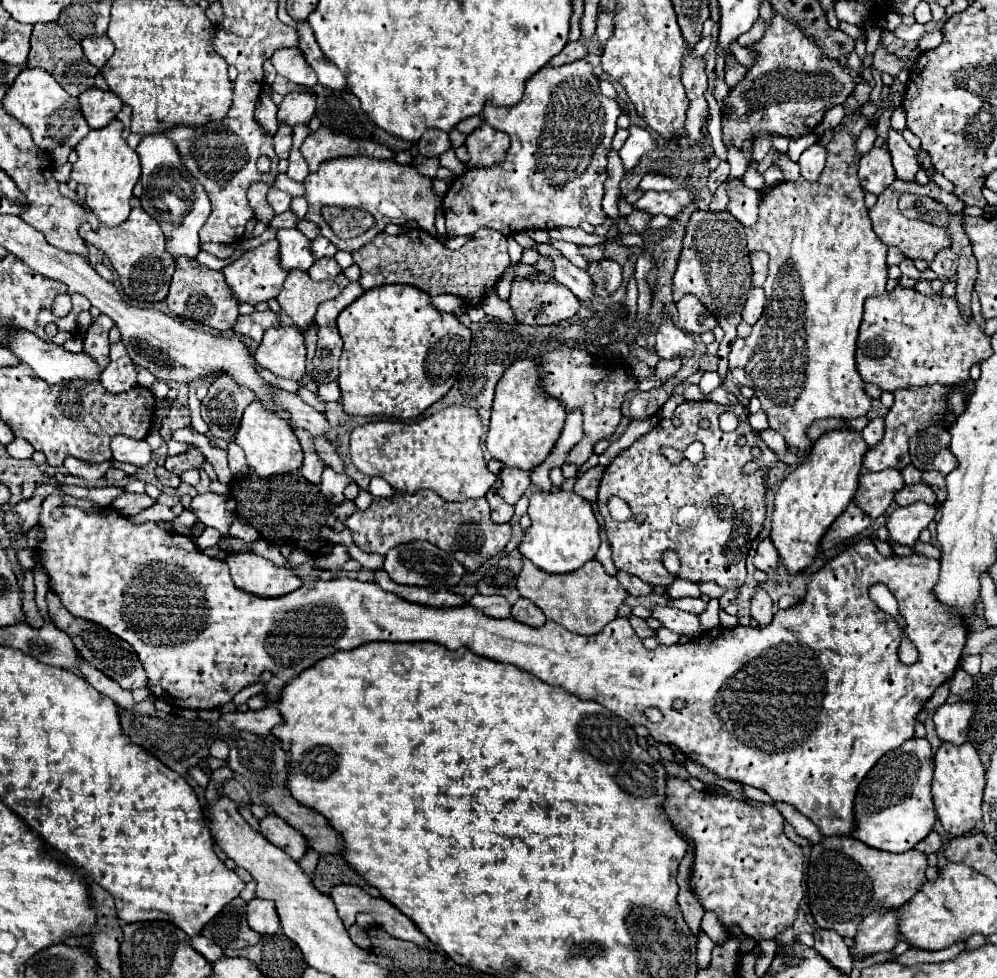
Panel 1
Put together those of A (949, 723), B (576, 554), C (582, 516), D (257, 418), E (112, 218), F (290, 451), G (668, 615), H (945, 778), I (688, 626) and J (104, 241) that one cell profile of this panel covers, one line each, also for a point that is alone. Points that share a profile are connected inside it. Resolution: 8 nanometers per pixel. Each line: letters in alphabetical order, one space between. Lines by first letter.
A
B C
D F
E
G I
H
J

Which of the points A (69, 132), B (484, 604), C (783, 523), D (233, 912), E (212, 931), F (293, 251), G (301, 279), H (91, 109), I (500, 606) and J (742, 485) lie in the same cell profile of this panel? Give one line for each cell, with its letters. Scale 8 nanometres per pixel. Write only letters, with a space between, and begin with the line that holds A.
A
B I
C
D E
F
G
H
J

